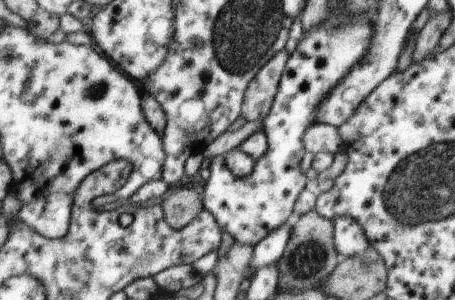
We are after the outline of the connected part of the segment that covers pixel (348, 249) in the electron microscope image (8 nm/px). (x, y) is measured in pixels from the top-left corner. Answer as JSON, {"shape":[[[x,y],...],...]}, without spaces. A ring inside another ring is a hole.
{"shape":[[[336,217],[333,223],[333,244],[340,256],[349,257],[362,252],[369,244],[362,227],[350,217]]]}

